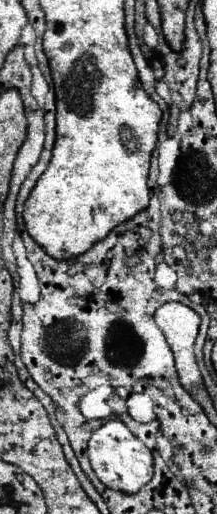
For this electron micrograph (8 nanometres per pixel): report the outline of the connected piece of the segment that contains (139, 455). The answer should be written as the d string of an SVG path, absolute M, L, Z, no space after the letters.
M109 420L99 430L95 430L89 440L87 452L89 452L89 460L91 460L91 466L97 474L97 478L107 488L133 494L133 492L141 490L143 486L147 486L147 482L153 476L151 450L141 440L137 440L121 420Z

